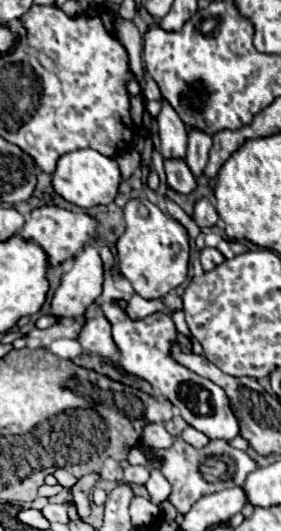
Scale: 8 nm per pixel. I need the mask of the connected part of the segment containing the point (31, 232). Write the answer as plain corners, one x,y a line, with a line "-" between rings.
40,207
30,213
30,219
18,231
18,235
22,239
36,241
46,251
50,265
58,265
72,259
88,243
88,239
96,235
96,225
98,225
96,219
92,219
86,213
74,213
60,207

